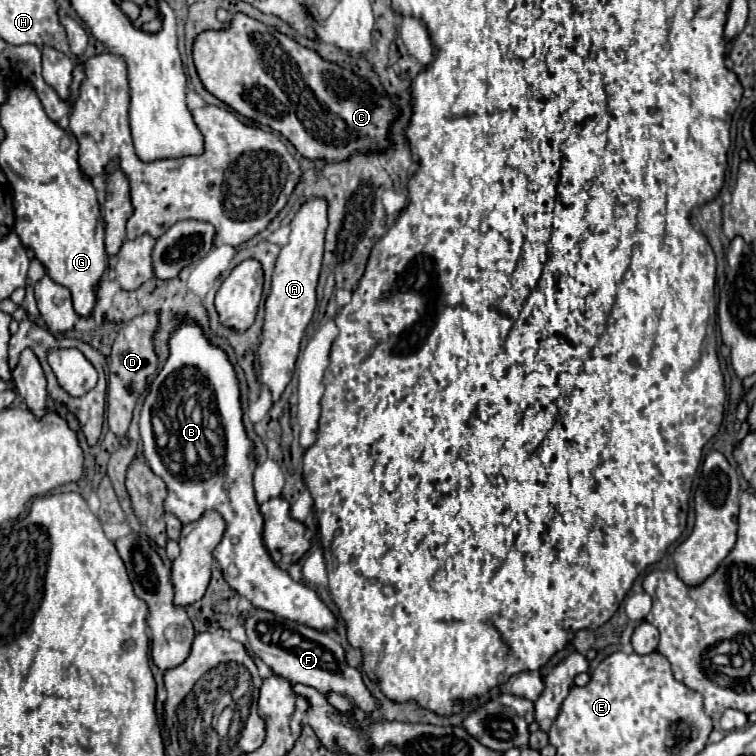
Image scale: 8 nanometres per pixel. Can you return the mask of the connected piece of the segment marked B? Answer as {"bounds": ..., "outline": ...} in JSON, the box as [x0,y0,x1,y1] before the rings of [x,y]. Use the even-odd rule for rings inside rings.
{"bounds":[140,317,336,629],"outline":[[[176,317],[178,327],[168,339],[170,355],[164,367],[158,371],[150,383],[150,391],[142,403],[140,411],[140,435],[144,441],[144,459],[150,469],[160,475],[168,487],[168,497],[164,509],[174,513],[182,523],[192,523],[200,519],[206,511],[214,509],[226,519],[226,531],[222,541],[214,549],[214,559],[222,567],[226,583],[254,603],[284,619],[304,623],[312,629],[334,629],[336,619],[332,611],[318,599],[316,591],[306,583],[296,583],[290,575],[268,559],[262,543],[262,513],[254,499],[252,475],[256,467],[254,443],[246,435],[242,421],[240,385],[224,349],[212,345],[204,335],[202,327],[186,317]],[[168,375],[174,375],[172,397],[174,413],[164,413],[164,421],[170,433],[168,445],[156,445],[156,435],[152,431],[152,409],[160,399],[160,389]]]}

